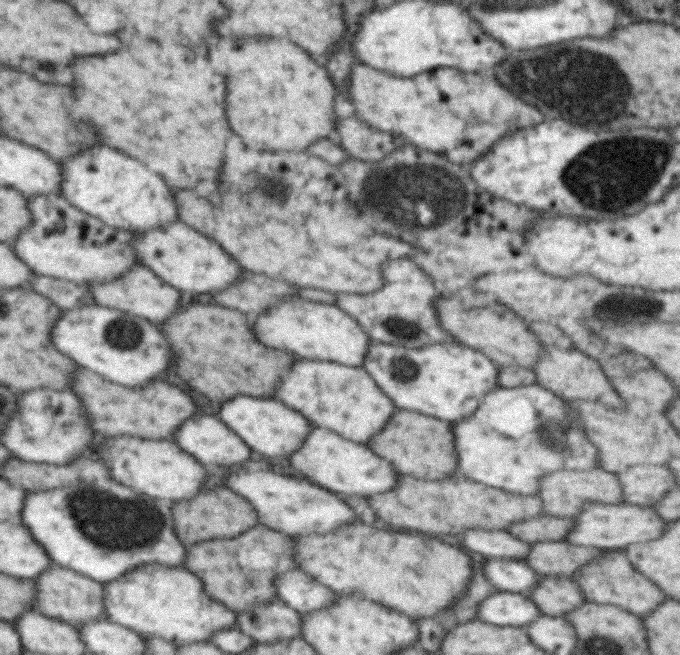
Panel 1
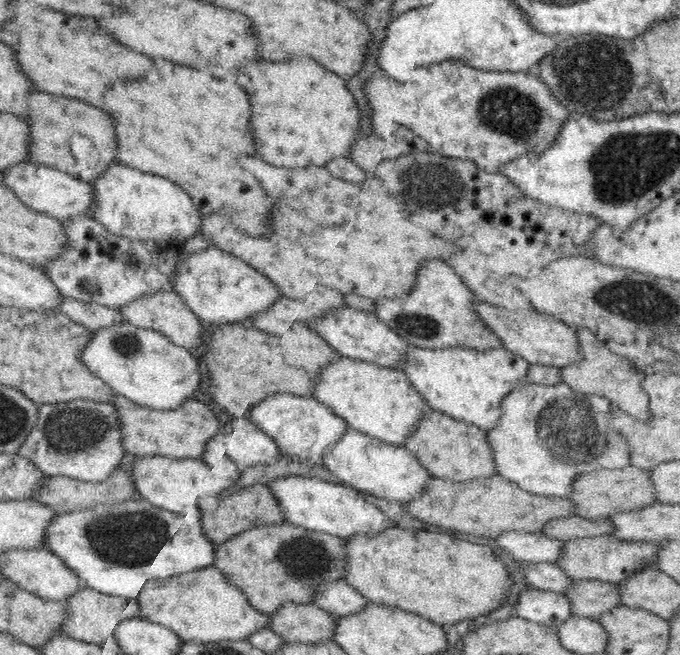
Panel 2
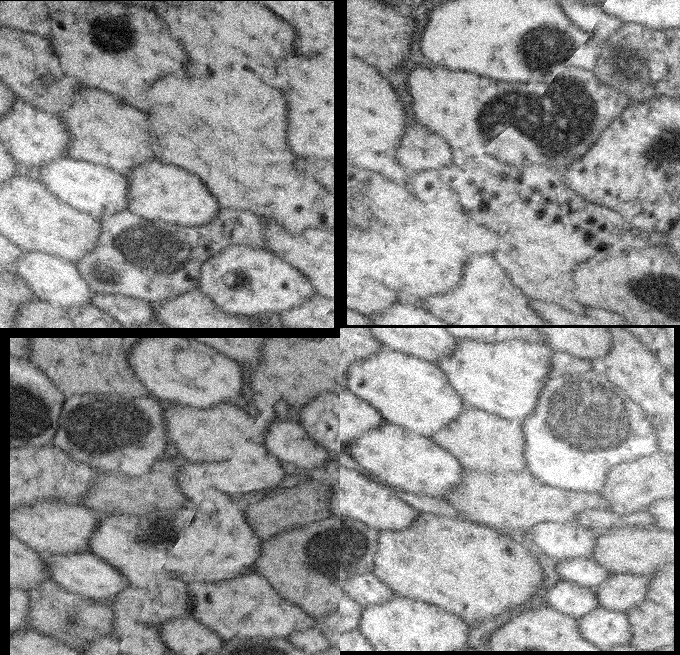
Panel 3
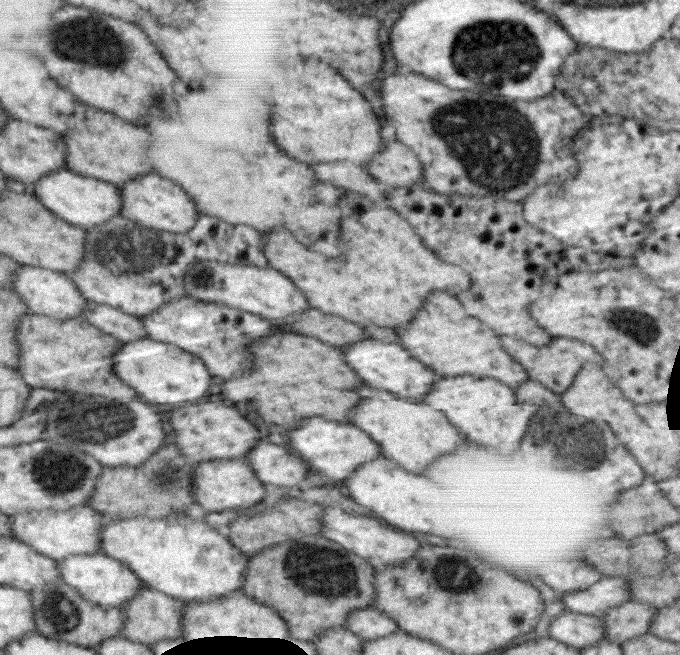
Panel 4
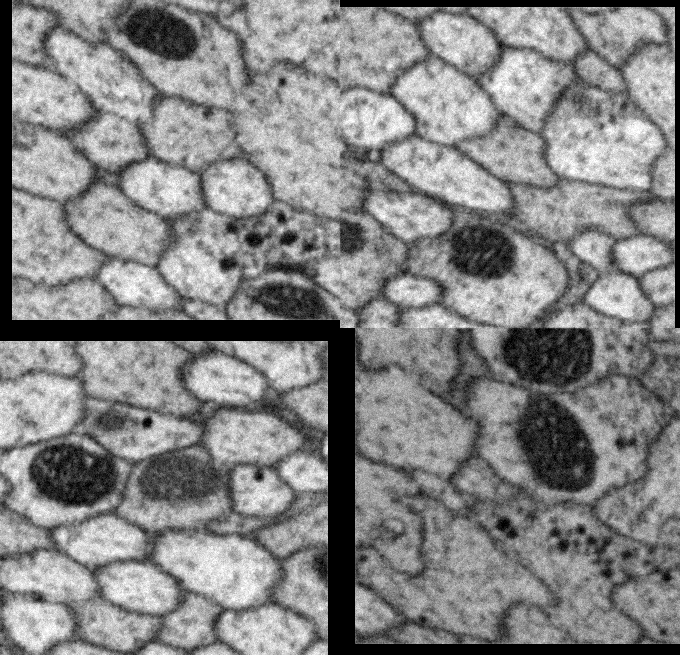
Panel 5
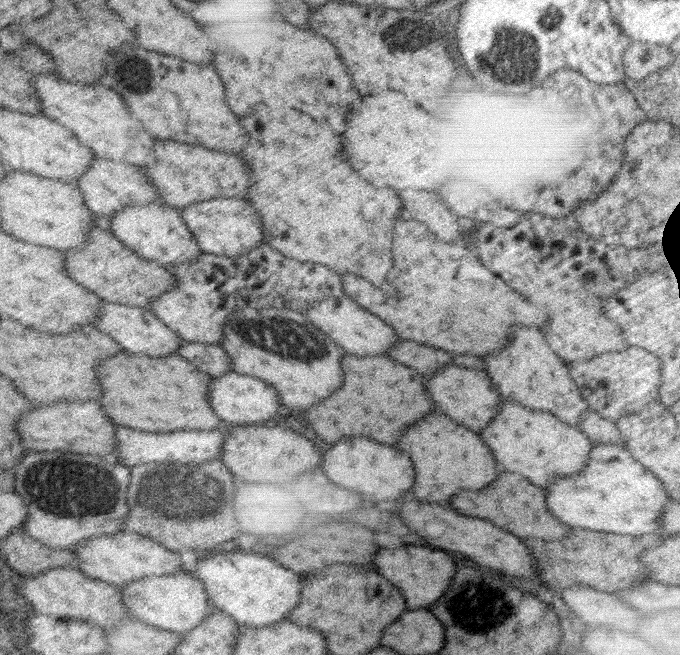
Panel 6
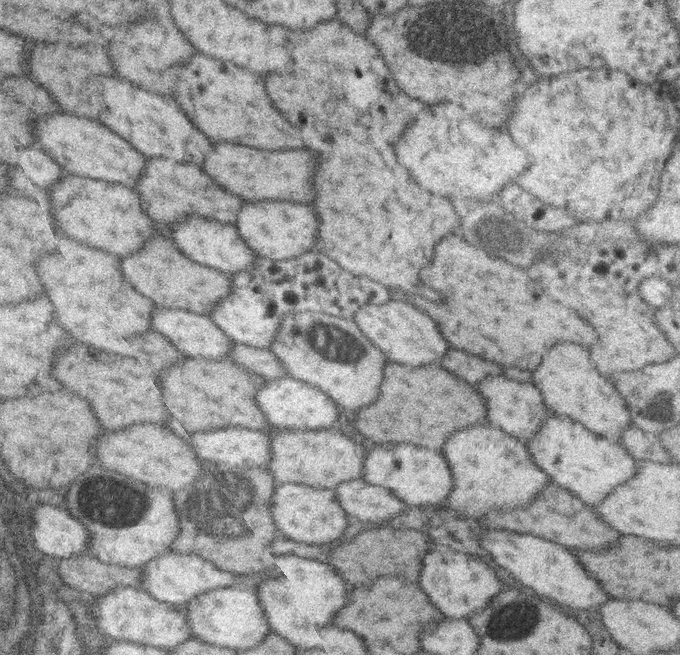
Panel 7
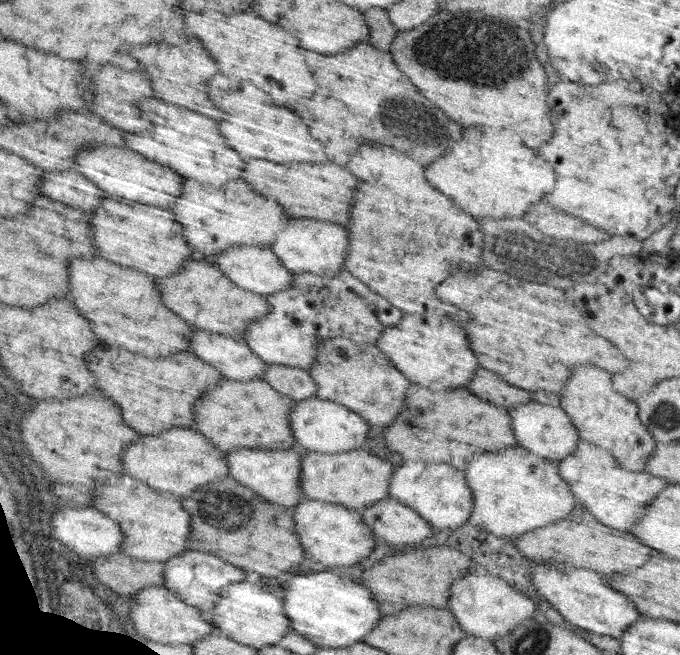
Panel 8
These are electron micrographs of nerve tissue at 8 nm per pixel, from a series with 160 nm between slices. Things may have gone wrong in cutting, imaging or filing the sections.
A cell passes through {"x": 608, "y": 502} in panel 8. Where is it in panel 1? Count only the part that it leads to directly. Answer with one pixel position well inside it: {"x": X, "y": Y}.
{"x": 447, "y": 380}

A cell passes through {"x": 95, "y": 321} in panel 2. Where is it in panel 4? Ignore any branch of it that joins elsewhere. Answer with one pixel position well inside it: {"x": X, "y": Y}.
{"x": 112, "y": 321}

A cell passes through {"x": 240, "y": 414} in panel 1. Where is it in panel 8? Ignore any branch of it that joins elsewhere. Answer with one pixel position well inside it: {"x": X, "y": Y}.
{"x": 439, "y": 493}

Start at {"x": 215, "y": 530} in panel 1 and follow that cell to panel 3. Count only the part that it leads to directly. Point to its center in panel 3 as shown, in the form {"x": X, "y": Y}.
{"x": 281, "y": 509}

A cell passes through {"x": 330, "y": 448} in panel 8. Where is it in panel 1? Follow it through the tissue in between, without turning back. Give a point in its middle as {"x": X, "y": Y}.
{"x": 127, "y": 350}

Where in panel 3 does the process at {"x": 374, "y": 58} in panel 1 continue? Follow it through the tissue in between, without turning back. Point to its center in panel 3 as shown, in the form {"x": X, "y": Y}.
{"x": 503, "y": 33}

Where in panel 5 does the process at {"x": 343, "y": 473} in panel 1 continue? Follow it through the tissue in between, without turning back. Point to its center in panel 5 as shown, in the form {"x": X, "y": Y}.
{"x": 443, "y": 173}

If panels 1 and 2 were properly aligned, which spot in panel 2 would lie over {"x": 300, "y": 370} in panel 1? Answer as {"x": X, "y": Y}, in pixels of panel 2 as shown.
{"x": 304, "y": 361}

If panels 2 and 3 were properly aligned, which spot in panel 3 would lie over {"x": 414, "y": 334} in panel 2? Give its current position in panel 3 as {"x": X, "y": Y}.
{"x": 433, "y": 316}

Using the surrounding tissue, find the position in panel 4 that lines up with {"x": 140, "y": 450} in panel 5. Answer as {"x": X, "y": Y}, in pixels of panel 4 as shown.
{"x": 137, "y": 453}

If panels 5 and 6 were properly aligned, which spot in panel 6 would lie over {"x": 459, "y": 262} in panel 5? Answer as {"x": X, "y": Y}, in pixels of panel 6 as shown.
{"x": 440, "y": 603}

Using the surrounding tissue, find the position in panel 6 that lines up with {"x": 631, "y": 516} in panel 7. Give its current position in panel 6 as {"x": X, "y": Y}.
{"x": 610, "y": 516}

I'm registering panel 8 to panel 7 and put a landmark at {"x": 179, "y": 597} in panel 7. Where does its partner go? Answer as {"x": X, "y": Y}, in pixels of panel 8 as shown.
{"x": 174, "y": 587}

